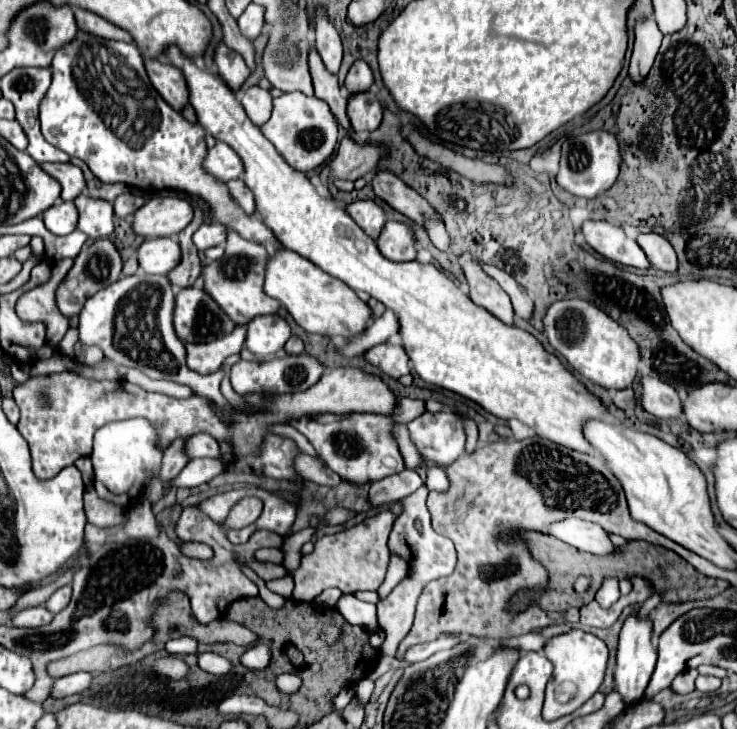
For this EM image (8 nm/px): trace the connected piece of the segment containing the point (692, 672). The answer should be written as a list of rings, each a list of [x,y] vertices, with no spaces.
[[[688,669],[688,671],[680,673],[680,675],[676,677],[676,681],[670,683],[670,689],[672,689],[674,693],[680,693],[680,695],[692,693],[692,691],[694,691],[694,679],[696,679],[696,677],[698,677],[696,669]]]

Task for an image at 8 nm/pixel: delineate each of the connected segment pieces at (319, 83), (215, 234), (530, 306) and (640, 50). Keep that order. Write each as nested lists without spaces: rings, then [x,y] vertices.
[[[310,47],[310,51],[308,51],[308,67],[310,67],[312,81],[314,81],[316,97],[322,99],[322,101],[326,101],[326,103],[330,105],[334,117],[338,119],[338,123],[344,125],[344,127],[348,129],[348,133],[350,133],[356,141],[360,141],[360,139],[356,137],[356,133],[352,131],[350,121],[348,121],[348,117],[346,117],[346,99],[344,99],[342,93],[340,93],[338,77],[332,75],[332,73],[326,69],[326,65],[322,63],[322,59],[320,59],[320,55],[318,55],[318,51],[316,51],[314,47]]]
[[[204,223],[196,233],[194,233],[194,243],[200,251],[206,251],[210,247],[224,247],[226,245],[226,235],[228,235],[228,229],[224,225],[218,225],[218,223]]]
[[[482,263],[482,269],[484,269],[492,279],[496,279],[496,281],[500,283],[500,287],[510,295],[516,317],[528,321],[528,319],[532,317],[532,313],[534,313],[534,299],[530,297],[530,293],[528,293],[520,283],[516,283],[516,279],[510,277],[506,271],[502,271],[502,269],[494,267],[494,265],[486,265],[486,263]]]
[[[642,21],[636,25],[636,41],[630,59],[630,79],[636,85],[640,85],[648,75],[654,57],[660,49],[660,41],[662,41],[662,33],[656,21]]]

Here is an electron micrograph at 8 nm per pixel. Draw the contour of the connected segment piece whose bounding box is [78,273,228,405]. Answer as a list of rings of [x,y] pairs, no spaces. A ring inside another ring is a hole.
[[[128,275],[88,299],[80,311],[80,343],[98,345],[116,365],[140,369],[150,379],[168,379],[188,385],[196,395],[208,397],[218,405],[228,405],[220,393],[220,381],[226,375],[226,367],[220,367],[212,375],[198,375],[190,371],[184,363],[184,343],[174,331],[172,313],[174,291],[166,275]]]

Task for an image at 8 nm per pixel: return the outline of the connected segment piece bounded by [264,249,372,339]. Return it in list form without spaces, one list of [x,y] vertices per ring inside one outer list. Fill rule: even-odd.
[[[282,249],[274,257],[270,257],[264,291],[270,297],[278,299],[304,331],[318,333],[322,337],[350,339],[364,333],[364,329],[372,321],[372,309],[362,299],[358,299],[358,295],[346,283],[330,277],[322,269],[316,269],[312,261],[288,249]]]

